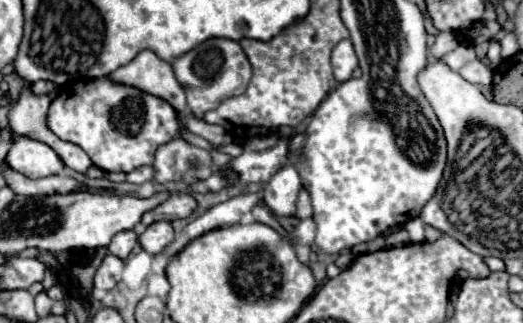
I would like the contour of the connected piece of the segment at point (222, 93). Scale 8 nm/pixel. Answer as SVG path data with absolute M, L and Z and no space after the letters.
M209 39L199 47L191 49L189 53L181 55L179 59L175 59L171 67L175 71L177 81L185 89L187 109L195 119L203 119L203 115L219 107L221 101L235 95L243 95L251 79L249 59L243 53L241 45L231 39Z

